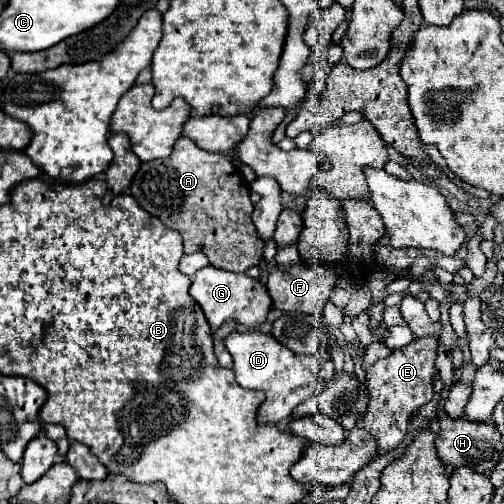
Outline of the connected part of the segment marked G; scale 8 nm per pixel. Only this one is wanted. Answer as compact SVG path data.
M206 266L206 268L198 270L198 274L194 276L192 286L190 286L190 296L204 310L212 330L220 328L222 322L228 320L228 318L232 318L232 320L236 320L244 326L258 328L266 320L266 316L272 308L272 298L268 294L266 286L260 280L254 280L246 274L220 270L220 268L214 268L214 266Z

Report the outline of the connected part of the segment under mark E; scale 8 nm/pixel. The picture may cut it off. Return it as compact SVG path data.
M436 338L426 342L416 340L406 348L394 349L388 358L380 359L366 369L366 386L370 392L368 412L364 416L364 428L378 442L378 454L394 450L406 436L410 416L434 398L434 360L436 360Z

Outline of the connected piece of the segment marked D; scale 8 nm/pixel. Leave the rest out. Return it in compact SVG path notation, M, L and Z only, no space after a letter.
M258 330L252 332L232 332L226 338L226 348L234 358L236 382L240 386L252 386L254 390L264 391L266 400L258 410L258 420L278 424L284 418L290 418L294 408L322 390L322 378L312 370L314 356L298 356L280 342L272 334L264 334Z

